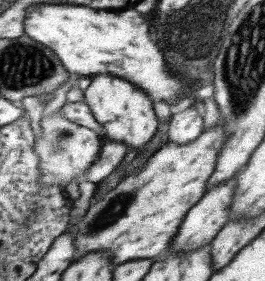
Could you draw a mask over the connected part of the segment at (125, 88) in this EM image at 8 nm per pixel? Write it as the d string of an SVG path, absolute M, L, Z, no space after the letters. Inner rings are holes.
M111 73L94 76L84 92L84 99L90 104L93 115L103 125L103 140L127 145L137 153L157 135L159 120L153 109L154 100L141 87L127 79L121 79Z

